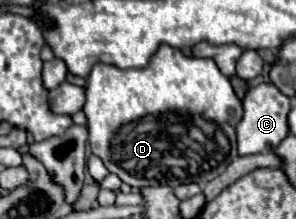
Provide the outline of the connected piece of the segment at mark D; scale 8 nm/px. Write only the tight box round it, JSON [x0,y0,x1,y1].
[83,45,243,187]

